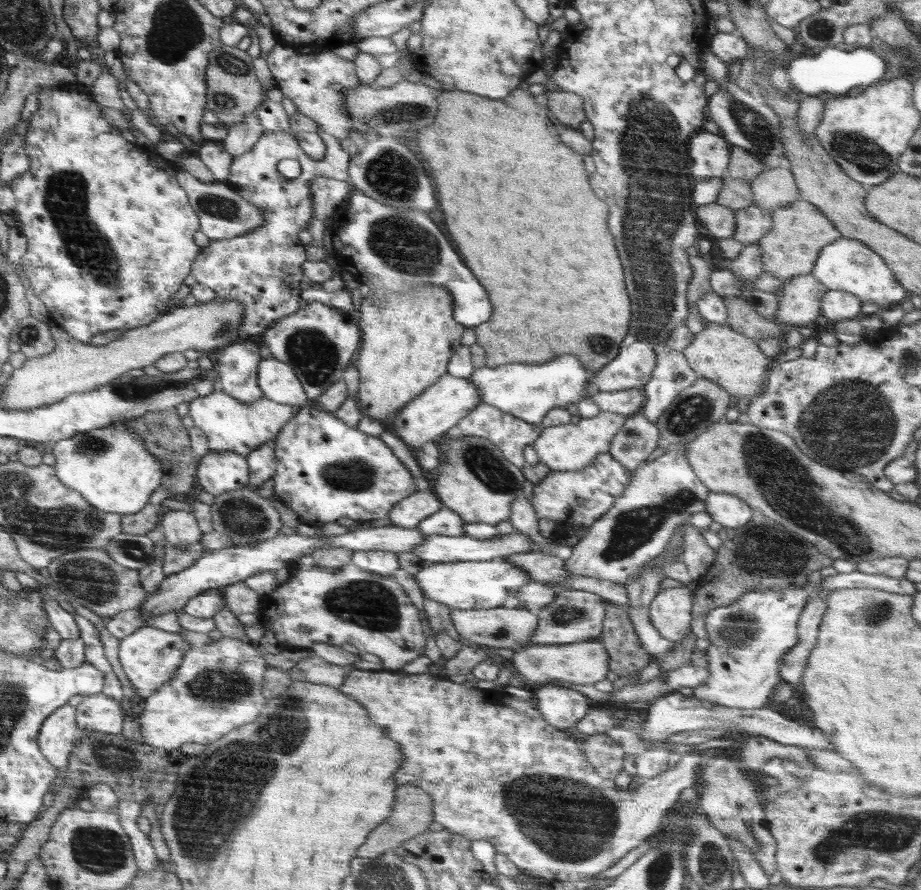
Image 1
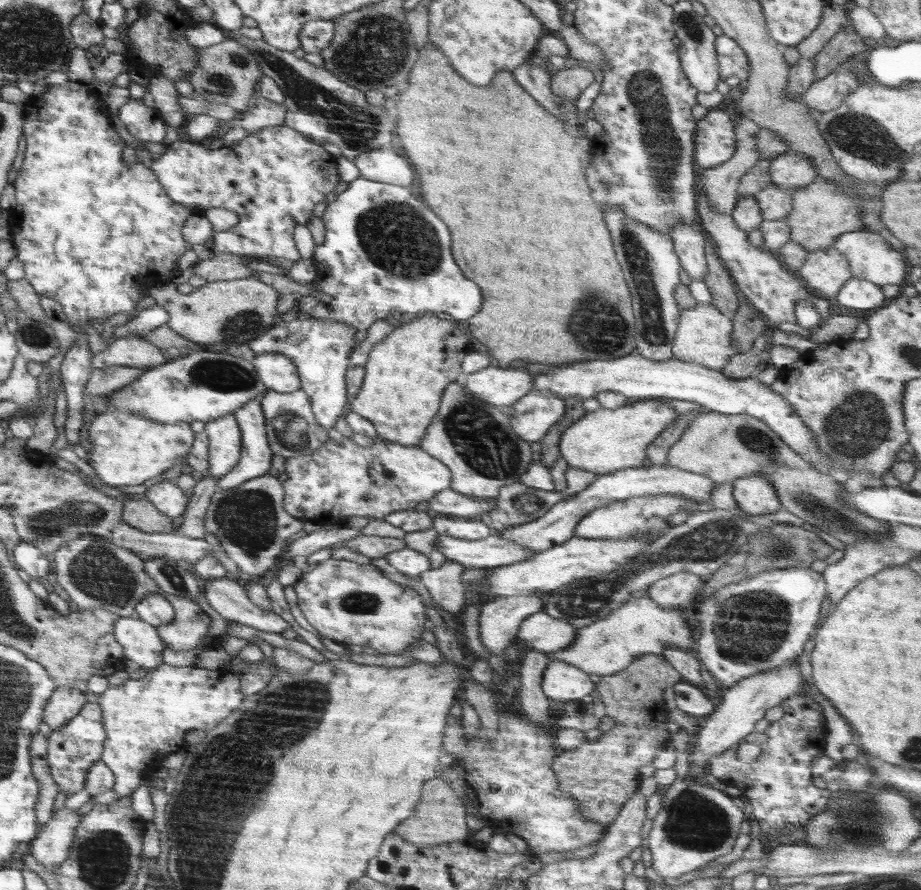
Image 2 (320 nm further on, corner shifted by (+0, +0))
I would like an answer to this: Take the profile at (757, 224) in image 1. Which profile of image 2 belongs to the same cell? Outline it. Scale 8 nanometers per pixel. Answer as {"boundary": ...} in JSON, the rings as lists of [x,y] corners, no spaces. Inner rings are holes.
{"boundary":[[[774,183],[754,195],[764,221],[785,219],[792,210],[793,190],[777,187]]]}

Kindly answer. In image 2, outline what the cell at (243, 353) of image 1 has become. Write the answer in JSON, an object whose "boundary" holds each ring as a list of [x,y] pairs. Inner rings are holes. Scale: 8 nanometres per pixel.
{"boundary":[[[262,397],[250,400],[232,415],[240,425],[242,448],[240,462],[222,480],[217,482],[219,492],[239,486],[252,478],[266,475],[271,467],[273,452],[268,444]]]}

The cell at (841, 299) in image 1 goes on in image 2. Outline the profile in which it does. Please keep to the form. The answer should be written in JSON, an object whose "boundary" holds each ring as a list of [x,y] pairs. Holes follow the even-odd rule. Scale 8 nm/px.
{"boundary":[[[856,277],[849,278],[834,299],[840,306],[856,310],[879,308],[887,303],[880,285]]]}

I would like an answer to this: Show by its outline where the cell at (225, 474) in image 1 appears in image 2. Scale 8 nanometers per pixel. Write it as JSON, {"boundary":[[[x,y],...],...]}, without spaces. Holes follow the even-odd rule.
{"boundary":[[[234,415],[208,421],[203,430],[209,438],[208,471],[204,476],[222,480],[240,462],[242,435]]]}

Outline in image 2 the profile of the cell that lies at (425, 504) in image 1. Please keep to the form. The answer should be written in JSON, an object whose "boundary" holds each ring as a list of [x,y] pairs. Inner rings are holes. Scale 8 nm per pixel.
{"boundary":[[[448,488],[438,492],[430,500],[429,512],[462,518],[481,518],[493,507],[495,499],[477,499],[464,496]]]}

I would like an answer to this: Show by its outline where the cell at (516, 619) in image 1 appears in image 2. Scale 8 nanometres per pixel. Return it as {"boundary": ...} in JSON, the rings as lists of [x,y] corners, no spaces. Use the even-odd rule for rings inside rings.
{"boundary":[[[541,611],[523,620],[515,639],[518,640],[518,642],[522,642],[522,644],[526,644],[528,648],[541,650],[547,653],[556,653],[559,650],[564,650],[571,646],[576,635],[577,630],[572,627],[566,619],[557,619]]]}

